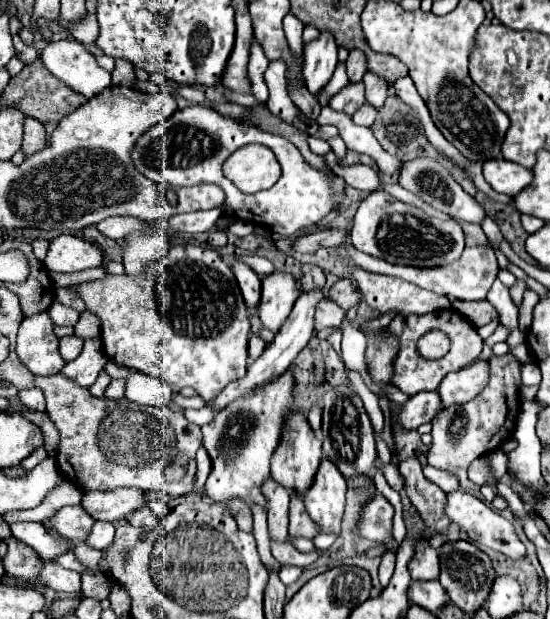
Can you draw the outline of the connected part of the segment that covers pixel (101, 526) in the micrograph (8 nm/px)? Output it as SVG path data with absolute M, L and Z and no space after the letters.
M95 522L91 532L87 534L85 544L89 544L91 548L97 548L97 550L103 550L113 542L113 536L115 536L115 524L111 524L111 522Z

